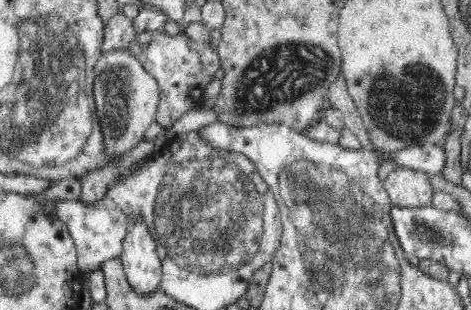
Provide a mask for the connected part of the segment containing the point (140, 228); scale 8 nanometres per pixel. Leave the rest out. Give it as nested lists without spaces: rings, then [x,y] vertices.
[[[142,216],[130,222],[123,238],[120,257],[131,288],[139,294],[157,292],[162,280],[162,260],[148,225]]]

